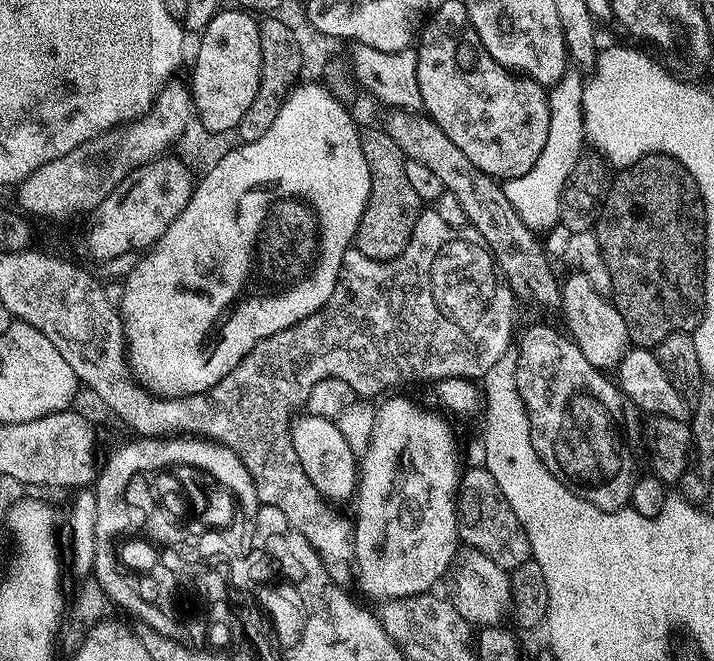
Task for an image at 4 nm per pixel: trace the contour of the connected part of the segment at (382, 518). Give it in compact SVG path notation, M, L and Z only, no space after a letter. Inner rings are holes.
M392 394L388 401L383 405L382 403L377 407L376 417L374 418L374 434L370 434L370 446L366 450L364 456L359 457L358 460L358 495L355 497L356 500L356 516L354 520L354 531L356 533L356 558L354 561L355 569L358 571L358 580L360 576L361 588L370 596L374 596L378 602L386 600L393 600L394 598L406 598L407 596L422 596L433 591L432 588L436 583L443 581L448 574L448 567L452 564L452 559L455 558L458 551L458 537L456 534L456 494L460 491L460 477L462 475L462 463L460 464L460 452L456 449L456 436L452 433L452 428L439 416L436 412L431 412L428 408L423 408L420 404L415 404L412 400L407 400L404 396L396 396L400 394Z

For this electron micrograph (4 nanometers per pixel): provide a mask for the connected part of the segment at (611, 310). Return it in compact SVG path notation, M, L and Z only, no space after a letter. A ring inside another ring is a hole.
M572 274L568 281L563 281L558 308L564 311L567 335L571 336L578 350L586 354L586 362L601 370L618 369L629 352L630 341L626 322L622 322L622 314L618 314L611 299L598 295L594 286L590 286L590 278Z

